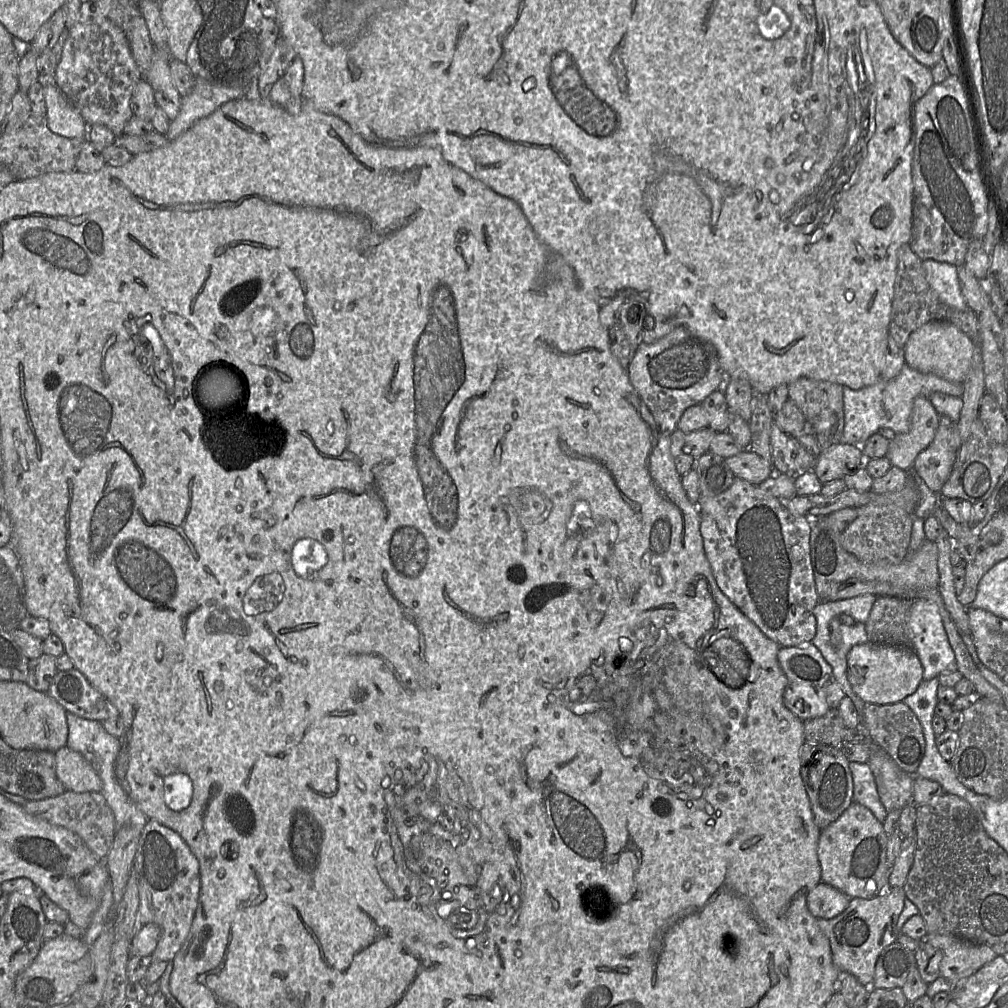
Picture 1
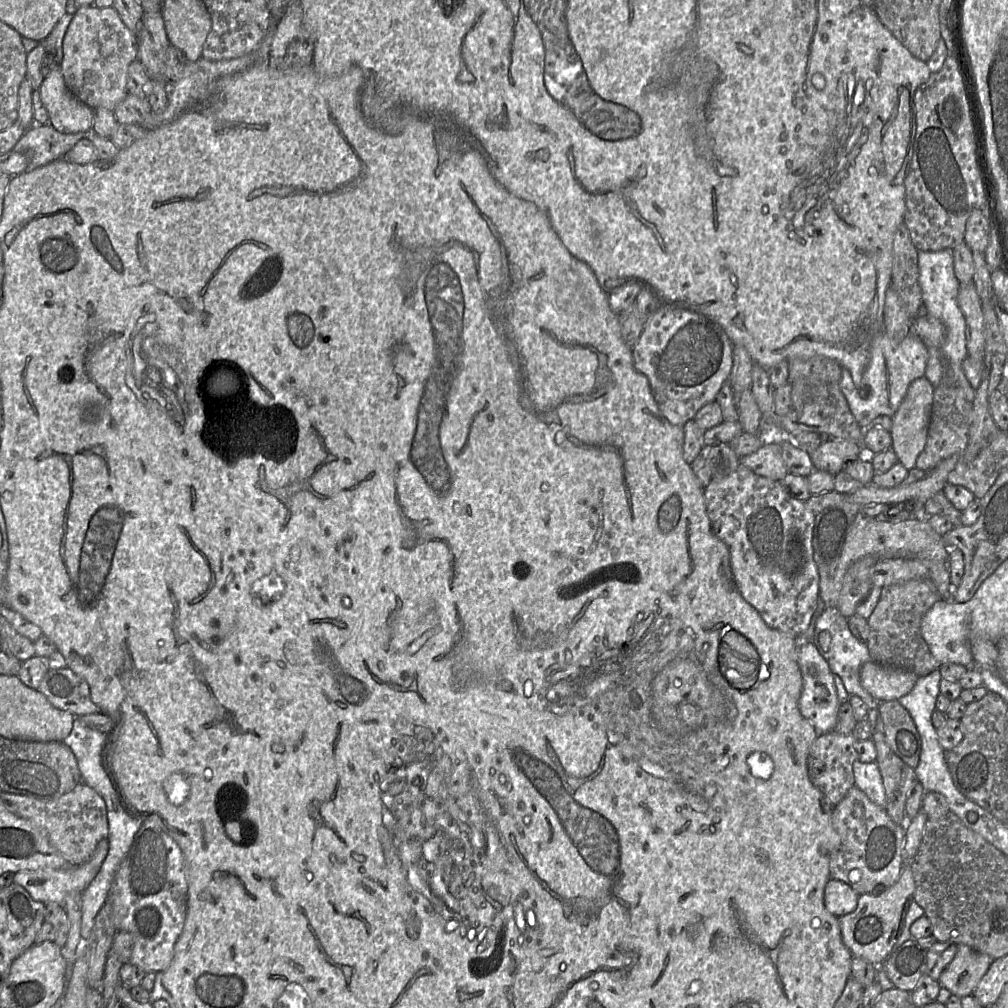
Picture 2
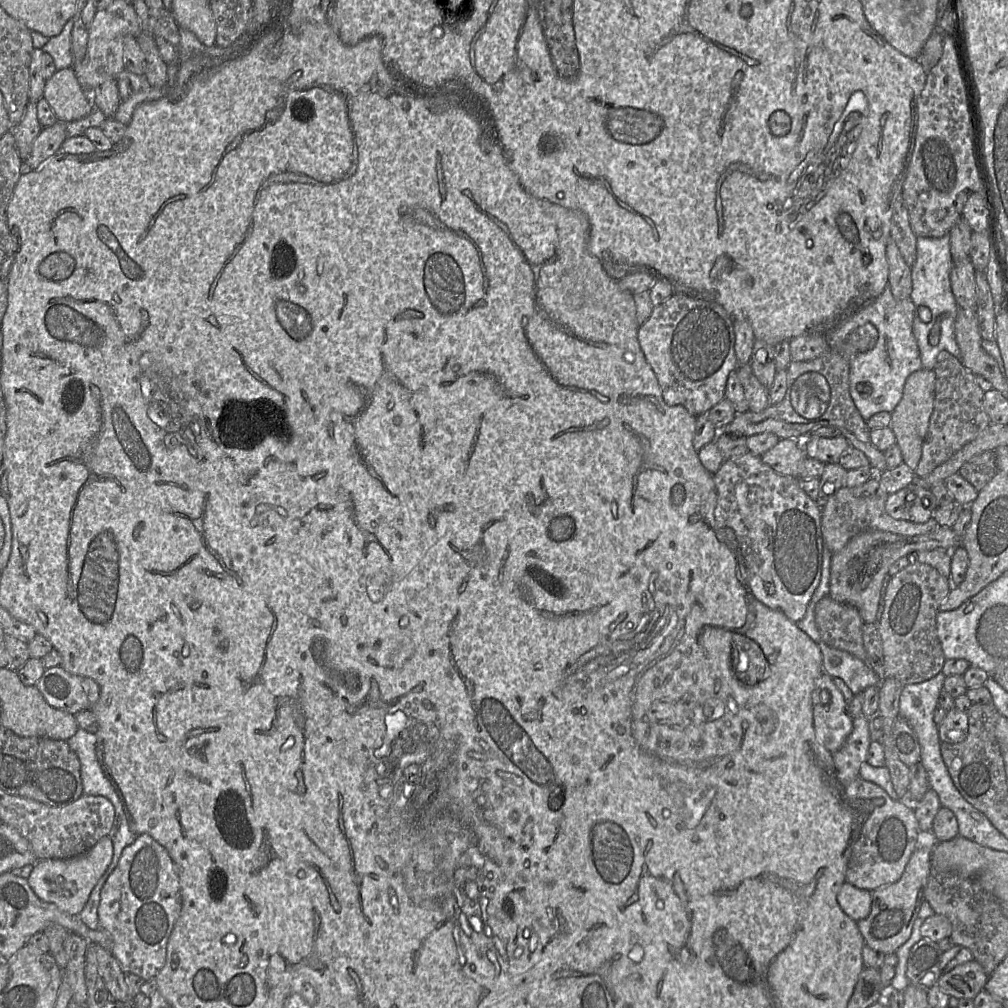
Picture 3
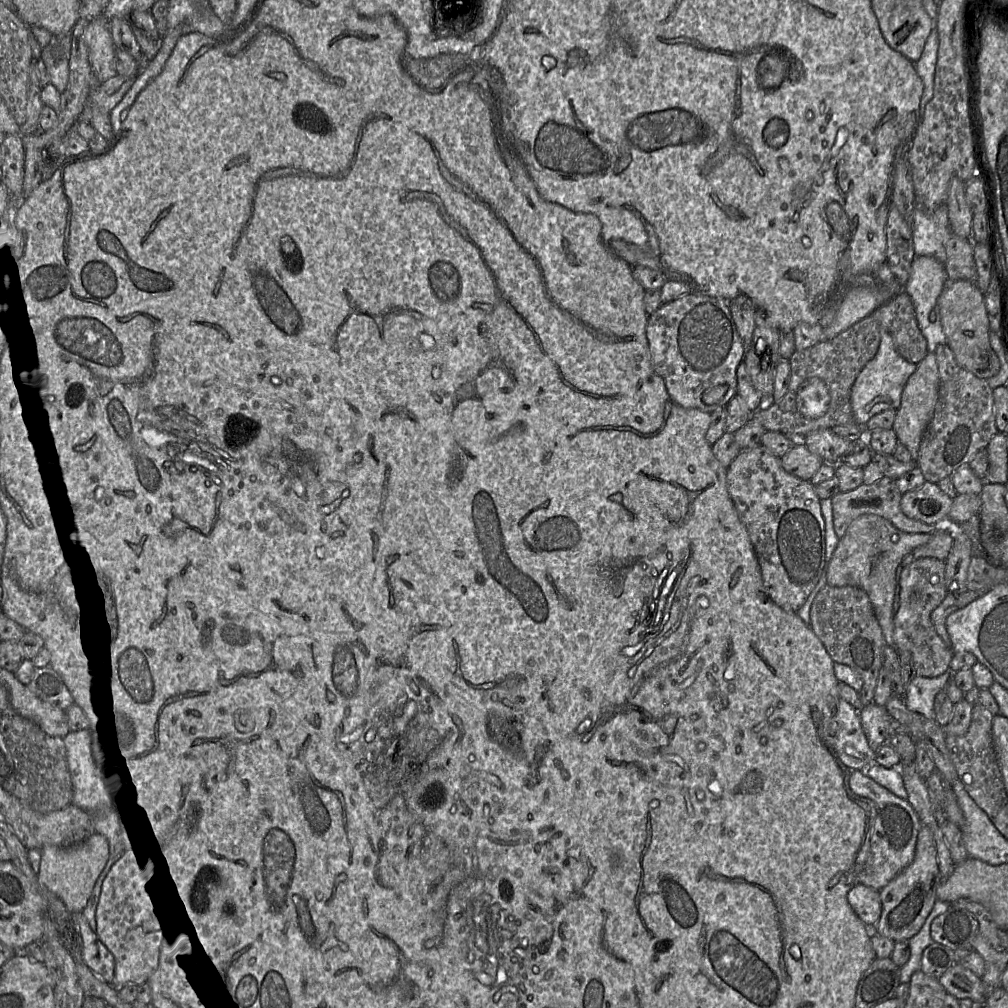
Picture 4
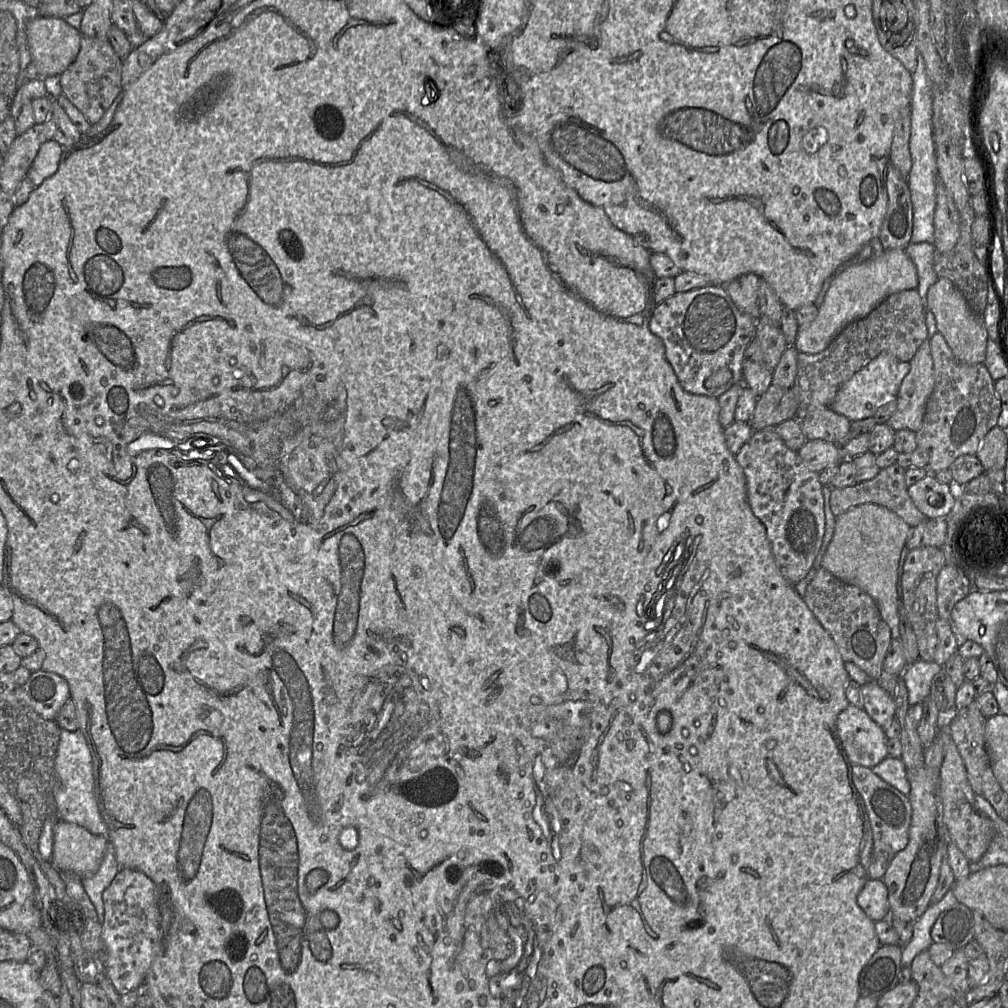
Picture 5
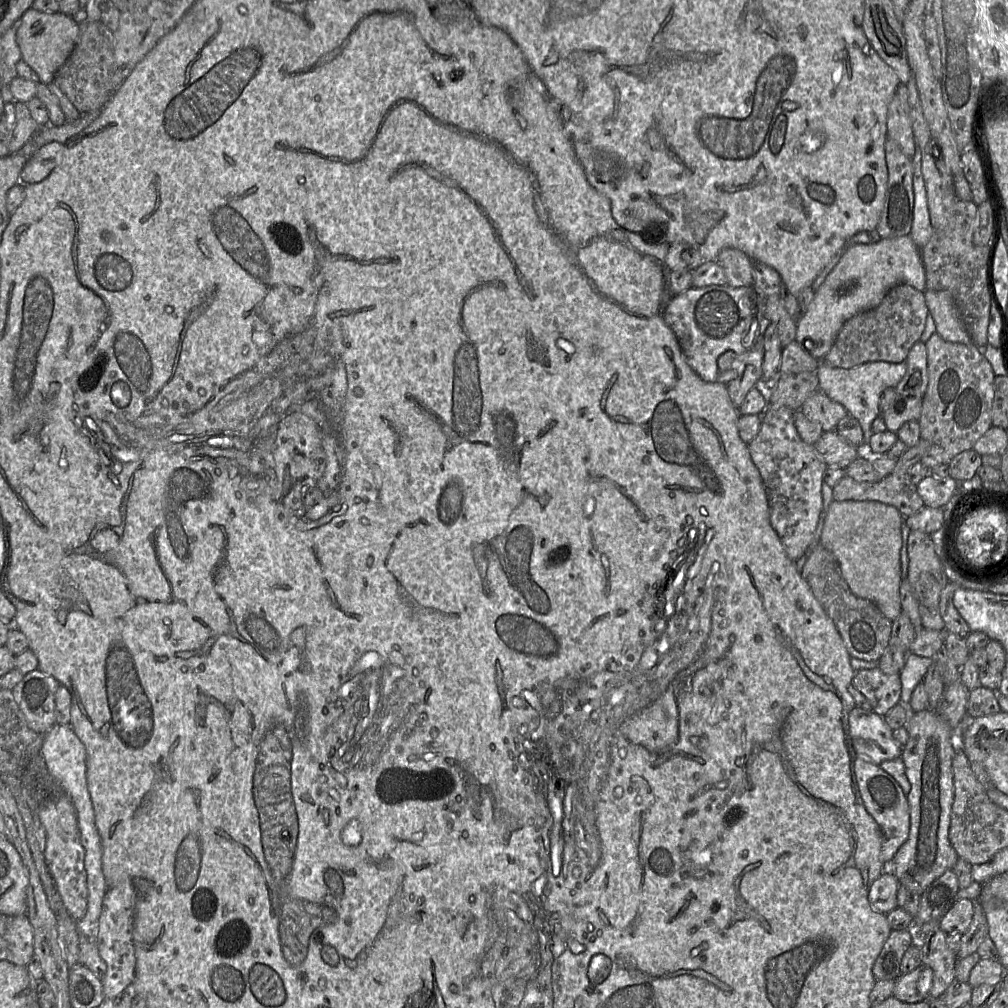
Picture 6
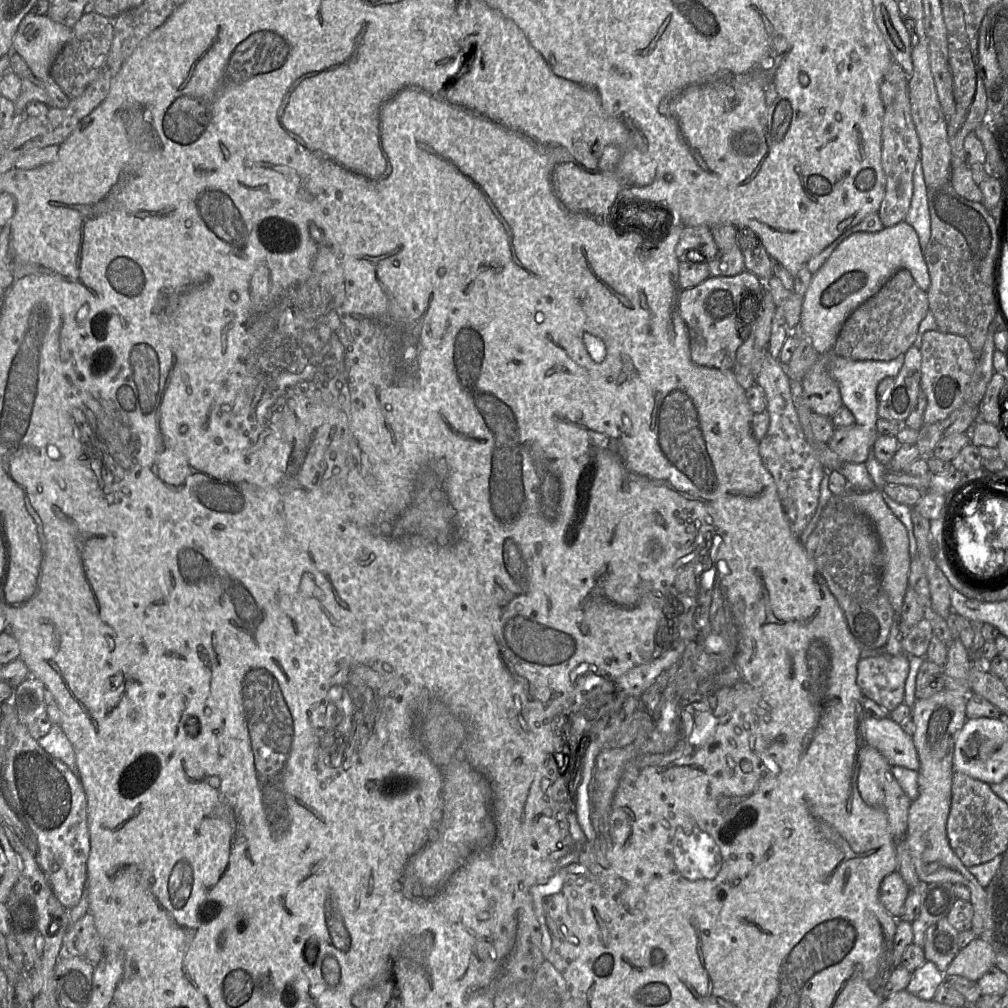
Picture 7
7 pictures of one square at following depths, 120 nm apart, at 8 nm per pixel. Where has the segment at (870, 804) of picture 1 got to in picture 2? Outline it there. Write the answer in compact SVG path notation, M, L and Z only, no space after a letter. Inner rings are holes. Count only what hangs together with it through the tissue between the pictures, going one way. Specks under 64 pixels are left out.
M856 760L853 764L855 784L875 804L886 808L886 794L879 766L876 762L863 763Z

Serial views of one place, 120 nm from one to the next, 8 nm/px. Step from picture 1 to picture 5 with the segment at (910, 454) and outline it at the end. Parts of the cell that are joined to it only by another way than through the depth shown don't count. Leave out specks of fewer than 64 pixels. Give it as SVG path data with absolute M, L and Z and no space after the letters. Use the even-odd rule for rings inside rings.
M925 340L910 361L910 371L902 380L897 394L897 409L887 424L894 431L909 429L917 432L922 426L934 385L930 340Z

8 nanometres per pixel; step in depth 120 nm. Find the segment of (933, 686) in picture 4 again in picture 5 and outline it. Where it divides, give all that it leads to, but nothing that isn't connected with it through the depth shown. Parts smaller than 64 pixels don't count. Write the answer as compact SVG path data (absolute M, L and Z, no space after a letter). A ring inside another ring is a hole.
M921 659L906 667L902 673L908 691L909 706L922 703L930 694L933 678L941 671L942 666L935 661Z

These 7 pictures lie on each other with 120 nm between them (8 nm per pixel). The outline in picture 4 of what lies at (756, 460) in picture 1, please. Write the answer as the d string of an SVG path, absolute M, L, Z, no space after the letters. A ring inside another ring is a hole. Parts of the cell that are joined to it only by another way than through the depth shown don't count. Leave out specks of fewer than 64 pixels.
M805 436L791 437L794 446L780 457L782 467L790 474L809 481L821 466L823 460L809 452L804 442Z

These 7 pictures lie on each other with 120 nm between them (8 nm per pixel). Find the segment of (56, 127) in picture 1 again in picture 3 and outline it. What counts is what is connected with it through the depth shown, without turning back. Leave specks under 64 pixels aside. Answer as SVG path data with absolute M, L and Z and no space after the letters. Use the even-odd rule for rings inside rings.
M72 67L56 70L46 80L43 96L61 121L80 120L95 110L88 92L77 81Z

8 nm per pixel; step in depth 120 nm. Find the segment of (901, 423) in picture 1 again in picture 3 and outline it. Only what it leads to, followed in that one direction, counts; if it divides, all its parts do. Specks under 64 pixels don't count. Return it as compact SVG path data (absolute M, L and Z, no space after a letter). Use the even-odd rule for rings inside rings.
M888 283L883 293L875 300L863 306L855 314L846 317L834 328L824 332L830 348L837 348L851 332L866 323L873 324L878 331L875 346L867 352L857 354L850 362L850 395L865 421L879 412L891 413L902 399L907 378L923 368L918 344L913 334L916 309L911 298L896 299Z

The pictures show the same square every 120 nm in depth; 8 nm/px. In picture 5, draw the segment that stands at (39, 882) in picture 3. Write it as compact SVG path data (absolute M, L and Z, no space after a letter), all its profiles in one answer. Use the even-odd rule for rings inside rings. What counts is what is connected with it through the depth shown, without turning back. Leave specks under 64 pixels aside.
M59 820L54 826L51 863L60 871L83 879L99 867L106 841L79 825Z

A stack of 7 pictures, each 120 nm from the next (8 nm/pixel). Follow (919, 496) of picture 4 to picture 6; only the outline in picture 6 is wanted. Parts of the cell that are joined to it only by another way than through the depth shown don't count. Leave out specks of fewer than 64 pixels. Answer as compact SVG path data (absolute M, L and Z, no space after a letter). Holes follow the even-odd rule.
M929 474L916 487L925 506L943 508L956 493L958 483L950 476L943 478Z

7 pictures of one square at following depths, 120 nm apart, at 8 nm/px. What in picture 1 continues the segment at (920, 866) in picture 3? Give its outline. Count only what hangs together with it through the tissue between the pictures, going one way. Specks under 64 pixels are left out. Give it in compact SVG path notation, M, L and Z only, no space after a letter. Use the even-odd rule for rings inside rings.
M891 887L871 899L850 899L848 907L834 918L818 919L819 928L829 939L833 962L841 973L848 972L862 984L872 986L879 955L885 947L897 941L897 921L905 898L904 887Z

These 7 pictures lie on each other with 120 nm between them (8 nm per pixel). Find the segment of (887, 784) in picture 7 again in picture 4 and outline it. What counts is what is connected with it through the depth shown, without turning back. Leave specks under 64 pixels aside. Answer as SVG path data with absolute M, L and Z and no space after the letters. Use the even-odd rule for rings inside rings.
M851 770L849 786L856 795L871 800L876 809L869 853L857 883L880 890L912 862L921 822L907 799L896 796L861 770Z

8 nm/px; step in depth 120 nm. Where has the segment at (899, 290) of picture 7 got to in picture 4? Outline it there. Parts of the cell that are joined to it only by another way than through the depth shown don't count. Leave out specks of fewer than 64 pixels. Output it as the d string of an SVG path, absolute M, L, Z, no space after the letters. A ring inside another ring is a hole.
M903 289L902 292L897 294L891 300L889 300L885 304L881 305L880 307L875 309L871 314L869 314L867 317L865 317L862 320L860 320L859 322L855 323L854 325L852 325L851 327L849 327L845 331L841 332L840 334L838 334L834 338L829 339L829 340L824 340L824 341L819 342L816 345L811 346L809 348L806 348L804 350L795 350L789 359L790 382L789 382L787 392L778 401L772 400L772 396L771 396L771 399L769 401L765 401L765 403L762 404L762 407L760 407L758 410L752 412L752 417L754 417L754 419L757 419L763 425L763 427L766 429L766 431L780 431L785 435L789 435L790 437L806 436L807 434L814 432L816 430L832 428L832 427L837 426L837 425L856 423L854 420L852 407L851 407L851 403L850 403L851 387L852 387L857 375L862 370L862 368L876 355L876 353L879 349L882 332L888 332L891 335L895 350L904 359L906 359L909 362L912 362L914 364L919 363L926 356L926 354L928 352L927 351L927 341L918 327L913 302L911 300L911 297Z

